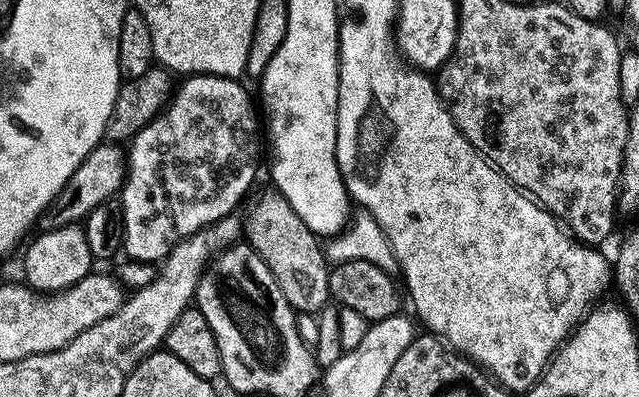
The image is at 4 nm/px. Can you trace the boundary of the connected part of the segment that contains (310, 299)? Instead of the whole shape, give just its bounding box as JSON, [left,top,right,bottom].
[247,191,331,315]

